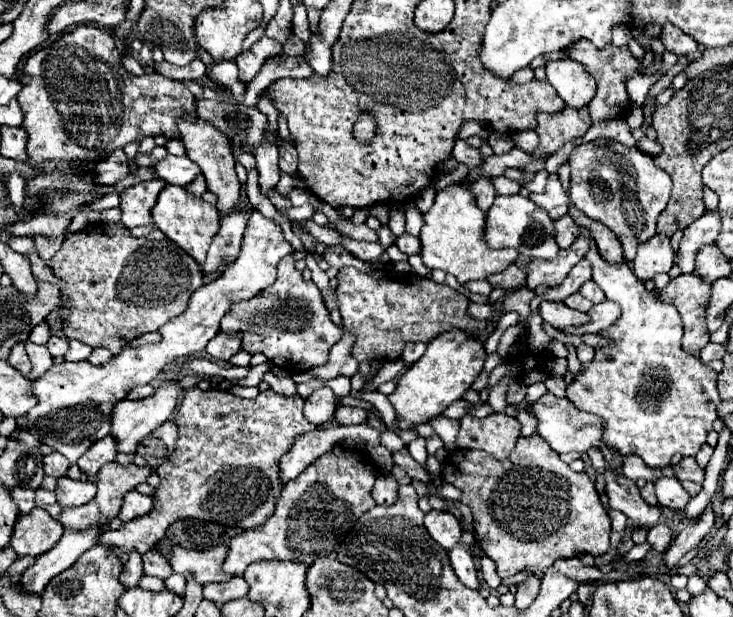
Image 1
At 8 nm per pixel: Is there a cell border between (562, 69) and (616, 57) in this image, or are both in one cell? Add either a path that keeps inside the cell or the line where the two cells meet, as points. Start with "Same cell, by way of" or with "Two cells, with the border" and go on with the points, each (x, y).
Two cells, with the border (567, 58), (580, 62), (585, 67), (585, 70), (596, 80), (596, 94), (588, 106)

